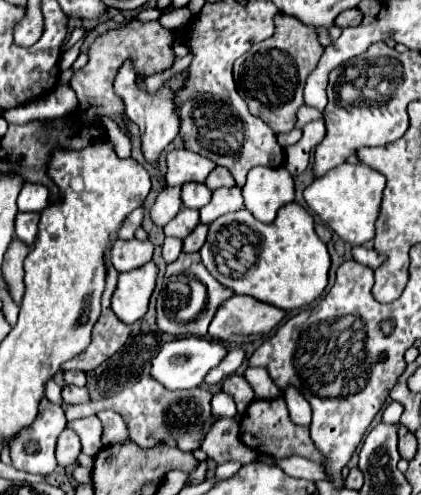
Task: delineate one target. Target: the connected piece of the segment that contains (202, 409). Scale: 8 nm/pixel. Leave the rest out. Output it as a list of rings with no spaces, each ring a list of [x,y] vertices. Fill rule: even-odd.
[[[151,376],[141,378],[137,384],[125,388],[123,392],[103,398],[99,402],[93,402],[95,410],[115,410],[123,416],[131,440],[139,444],[141,448],[151,448],[159,444],[161,440],[167,446],[177,446],[185,452],[197,450],[203,436],[207,434],[211,426],[211,412],[209,412],[209,400],[211,394],[173,394],[167,392],[163,386],[157,386],[157,382]]]

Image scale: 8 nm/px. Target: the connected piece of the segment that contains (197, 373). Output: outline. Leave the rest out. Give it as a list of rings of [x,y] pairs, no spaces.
[[[189,336],[189,338],[179,338],[173,342],[163,344],[161,352],[153,358],[153,366],[151,366],[151,376],[163,384],[169,390],[185,390],[185,388],[197,388],[203,384],[203,376],[207,374],[207,370],[211,370],[213,366],[217,366],[221,362],[221,358],[227,354],[225,346],[217,340],[205,340],[205,338],[197,338],[197,336]]]

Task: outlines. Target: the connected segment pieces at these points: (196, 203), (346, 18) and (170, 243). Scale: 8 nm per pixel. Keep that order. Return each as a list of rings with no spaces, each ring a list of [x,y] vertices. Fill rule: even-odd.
[[[185,184],[181,188],[181,200],[185,208],[203,208],[211,200],[211,190],[205,184]]]
[[[351,8],[351,10],[341,12],[341,14],[337,16],[335,24],[341,26],[341,28],[347,28],[347,26],[359,26],[359,24],[361,24],[361,18],[363,18],[361,10],[359,10],[359,8]]]
[[[165,238],[165,244],[163,244],[165,262],[177,260],[177,256],[181,254],[181,246],[183,246],[183,242],[179,238]]]

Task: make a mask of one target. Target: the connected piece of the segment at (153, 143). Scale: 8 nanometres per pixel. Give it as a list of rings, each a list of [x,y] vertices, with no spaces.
[[[125,60],[125,64],[121,64],[121,68],[117,70],[117,76],[113,80],[113,88],[115,92],[121,96],[121,100],[125,102],[125,110],[127,116],[139,126],[141,130],[141,152],[145,156],[145,160],[151,166],[159,166],[159,154],[173,142],[173,138],[179,134],[179,118],[177,118],[177,108],[173,104],[173,92],[179,90],[183,86],[183,74],[177,74],[173,78],[169,78],[165,82],[165,86],[155,94],[149,96],[145,90],[137,90],[135,86],[135,72],[133,72],[133,60]]]

